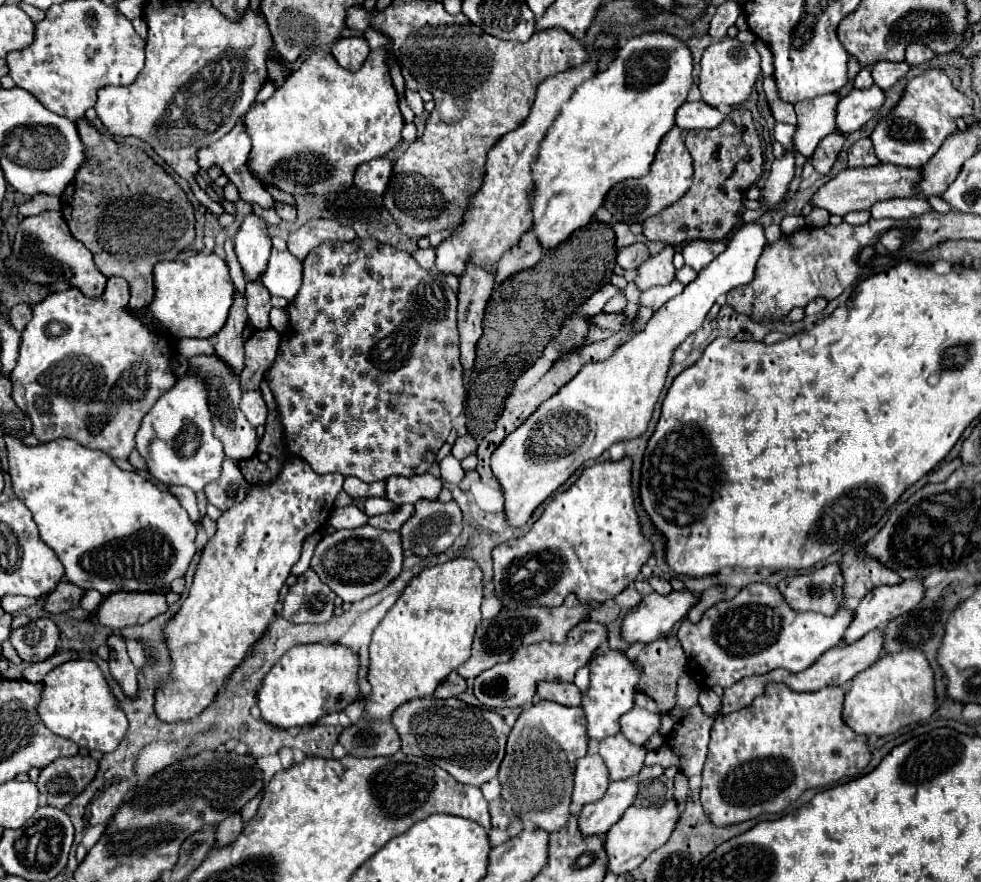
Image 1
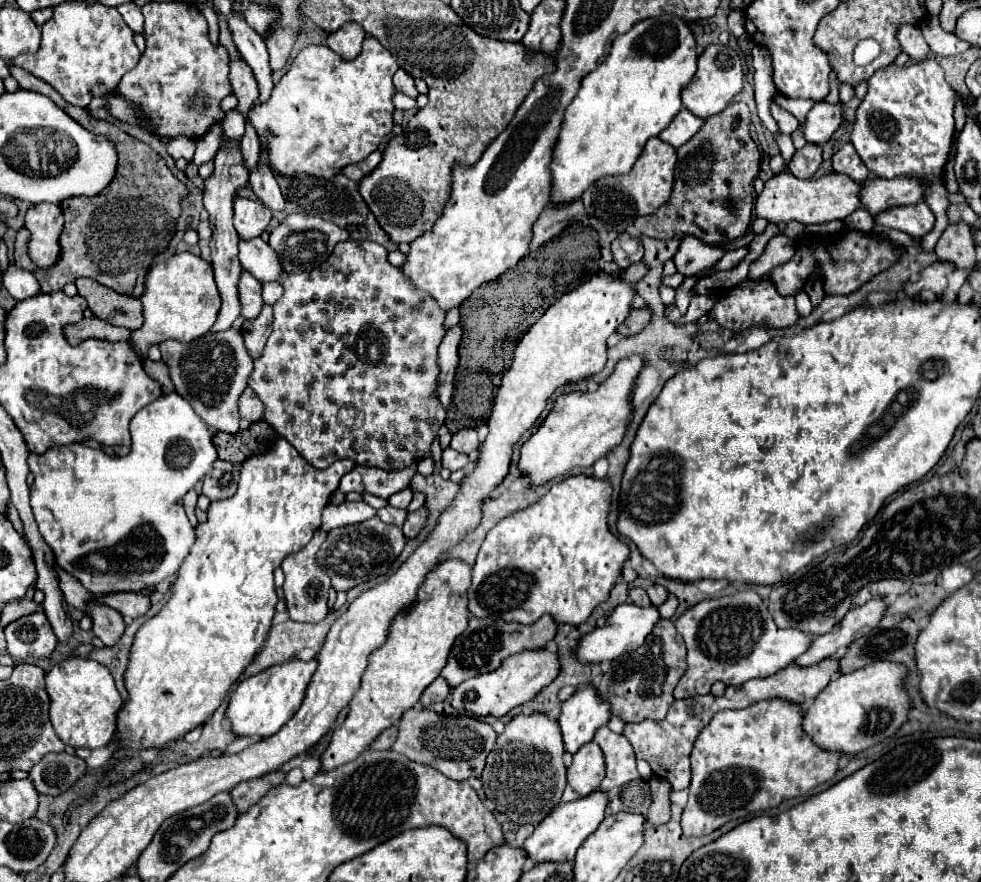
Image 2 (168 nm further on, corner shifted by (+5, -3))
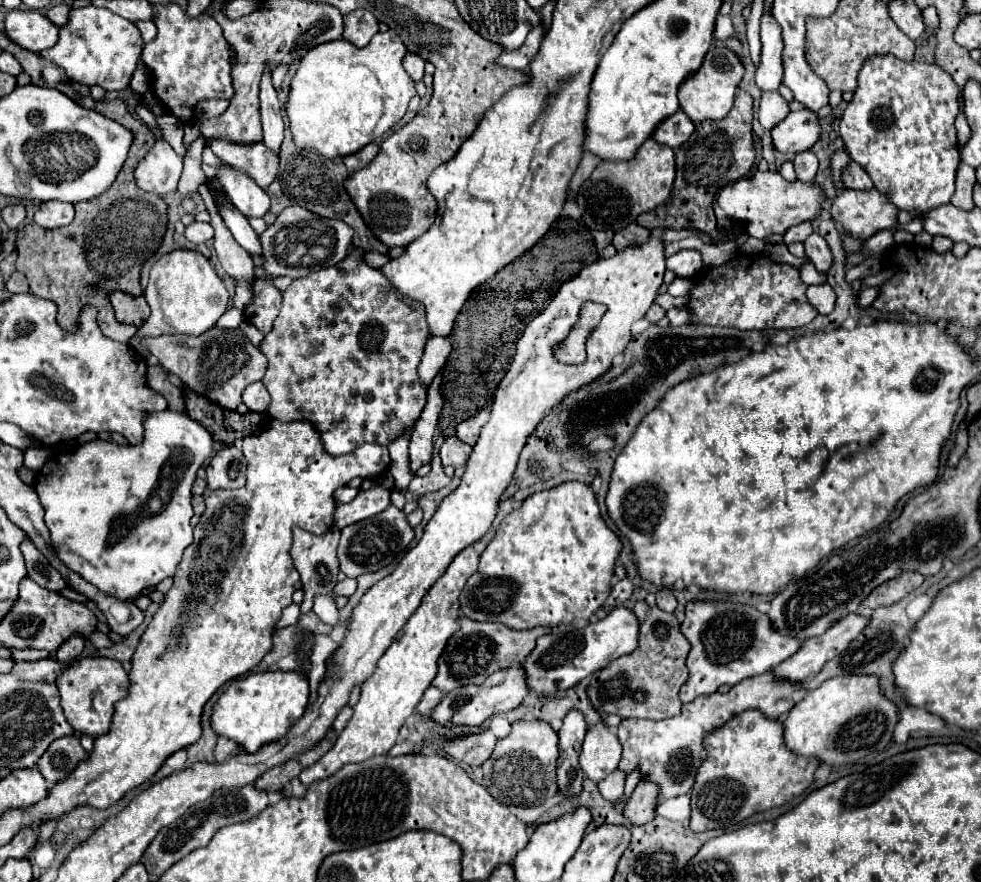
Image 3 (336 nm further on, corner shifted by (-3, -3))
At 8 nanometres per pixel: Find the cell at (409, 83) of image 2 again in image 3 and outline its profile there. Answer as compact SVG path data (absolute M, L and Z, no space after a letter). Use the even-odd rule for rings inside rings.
M407 53L403 59L403 67L413 81L423 81L423 65L425 65L425 61L419 59L419 55Z

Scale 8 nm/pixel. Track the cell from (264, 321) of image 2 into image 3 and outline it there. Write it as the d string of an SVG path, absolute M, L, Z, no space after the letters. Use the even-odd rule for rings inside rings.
M255 279L255 303L245 309L247 321L253 323L263 335L267 335L273 327L281 311L281 293L273 287L271 279Z

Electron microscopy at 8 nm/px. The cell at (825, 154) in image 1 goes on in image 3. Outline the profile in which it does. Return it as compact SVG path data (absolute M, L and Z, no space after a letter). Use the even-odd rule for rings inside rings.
M801 151L801 153L795 155L793 165L795 165L797 179L801 179L801 181L813 181L815 173L819 169L819 159L817 159L817 155L813 151Z

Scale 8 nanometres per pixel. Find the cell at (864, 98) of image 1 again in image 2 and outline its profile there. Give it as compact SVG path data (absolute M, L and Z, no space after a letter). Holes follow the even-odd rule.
M825 101L817 103L805 117L803 137L807 143L823 145L841 125L841 103L829 105Z

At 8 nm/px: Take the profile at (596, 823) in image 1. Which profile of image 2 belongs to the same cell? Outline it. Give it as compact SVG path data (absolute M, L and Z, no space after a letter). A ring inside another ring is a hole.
M597 791L591 793L587 797L579 797L577 801L559 805L557 809L553 809L537 827L535 831L525 839L523 843L523 851L527 853L527 857L539 865L539 863L547 863L547 861L567 861L571 863L575 859L575 853L579 849L579 845L599 827L599 823L605 817L605 809L607 809L607 795Z

